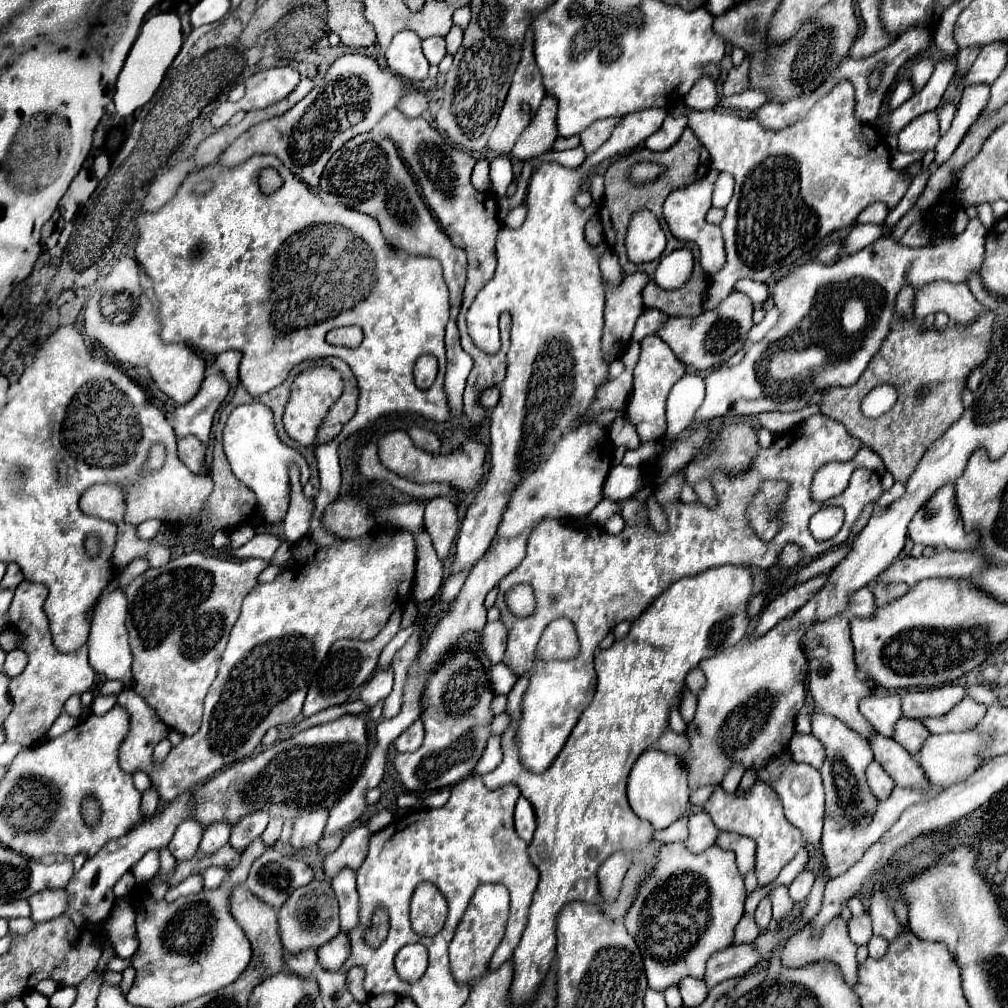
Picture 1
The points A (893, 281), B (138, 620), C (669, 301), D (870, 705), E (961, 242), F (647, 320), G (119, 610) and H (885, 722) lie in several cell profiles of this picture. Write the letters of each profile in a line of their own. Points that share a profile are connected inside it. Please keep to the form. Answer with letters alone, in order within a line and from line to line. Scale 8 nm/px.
A E
B
C
D H
F
G

